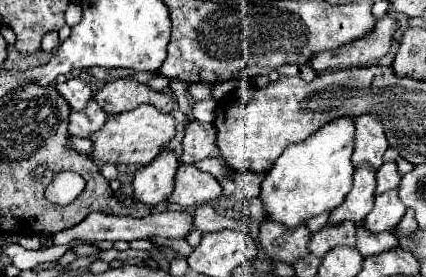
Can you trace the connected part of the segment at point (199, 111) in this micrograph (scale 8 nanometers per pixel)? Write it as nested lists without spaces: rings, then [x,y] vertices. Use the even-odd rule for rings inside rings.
[[[202,100],[194,102],[192,106],[192,114],[200,122],[214,122],[214,112],[216,112],[216,100]]]

